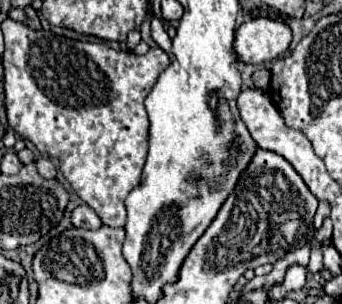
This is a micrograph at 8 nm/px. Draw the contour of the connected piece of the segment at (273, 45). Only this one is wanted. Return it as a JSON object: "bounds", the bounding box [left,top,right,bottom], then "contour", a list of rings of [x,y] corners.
{"bounds":[233,17,291,65],"contour":[[[259,17],[237,27],[233,51],[239,61],[261,65],[287,51],[291,43],[291,29],[275,19]]]}

